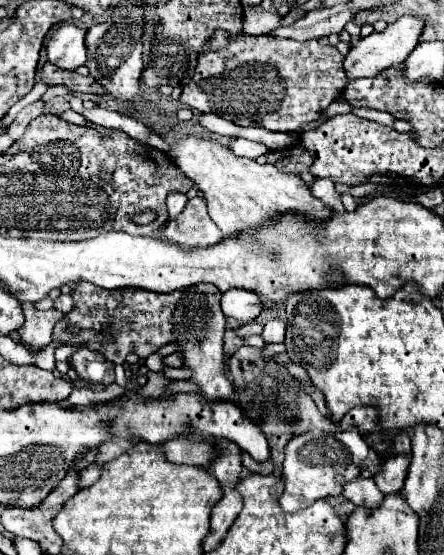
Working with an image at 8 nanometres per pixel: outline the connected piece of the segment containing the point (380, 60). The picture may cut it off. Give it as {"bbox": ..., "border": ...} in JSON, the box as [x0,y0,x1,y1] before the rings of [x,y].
{"bbox":[344,16,424,82],"border":[[[402,16],[400,20],[390,24],[384,32],[380,32],[380,34],[374,32],[368,38],[362,38],[356,46],[350,48],[350,52],[344,58],[344,70],[348,72],[348,80],[352,82],[356,78],[372,78],[372,76],[378,76],[380,72],[384,72],[384,68],[404,62],[408,58],[408,54],[416,48],[422,28],[424,28],[424,22],[420,18]]]}

